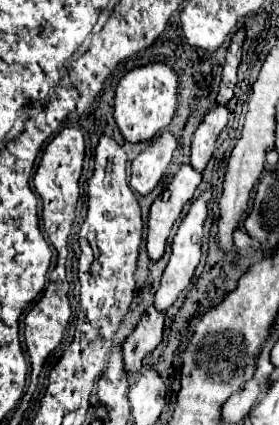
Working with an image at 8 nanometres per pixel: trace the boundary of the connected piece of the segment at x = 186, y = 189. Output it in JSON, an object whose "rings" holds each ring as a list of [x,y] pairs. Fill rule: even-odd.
{"rings":[[[184,164],[174,180],[168,184],[166,192],[158,196],[150,208],[148,216],[148,236],[146,236],[146,250],[148,260],[158,262],[164,254],[166,238],[172,230],[172,224],[178,220],[184,204],[194,196],[194,190],[202,182],[202,176]]]}

